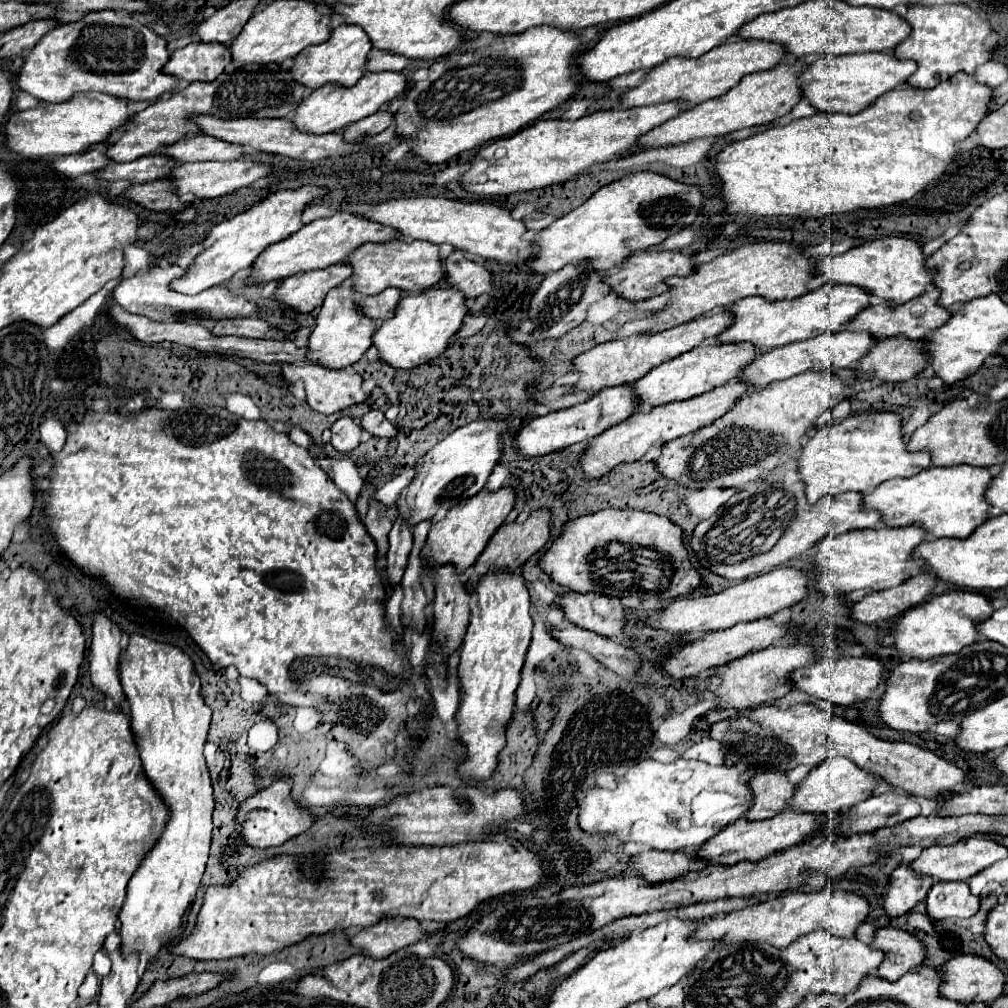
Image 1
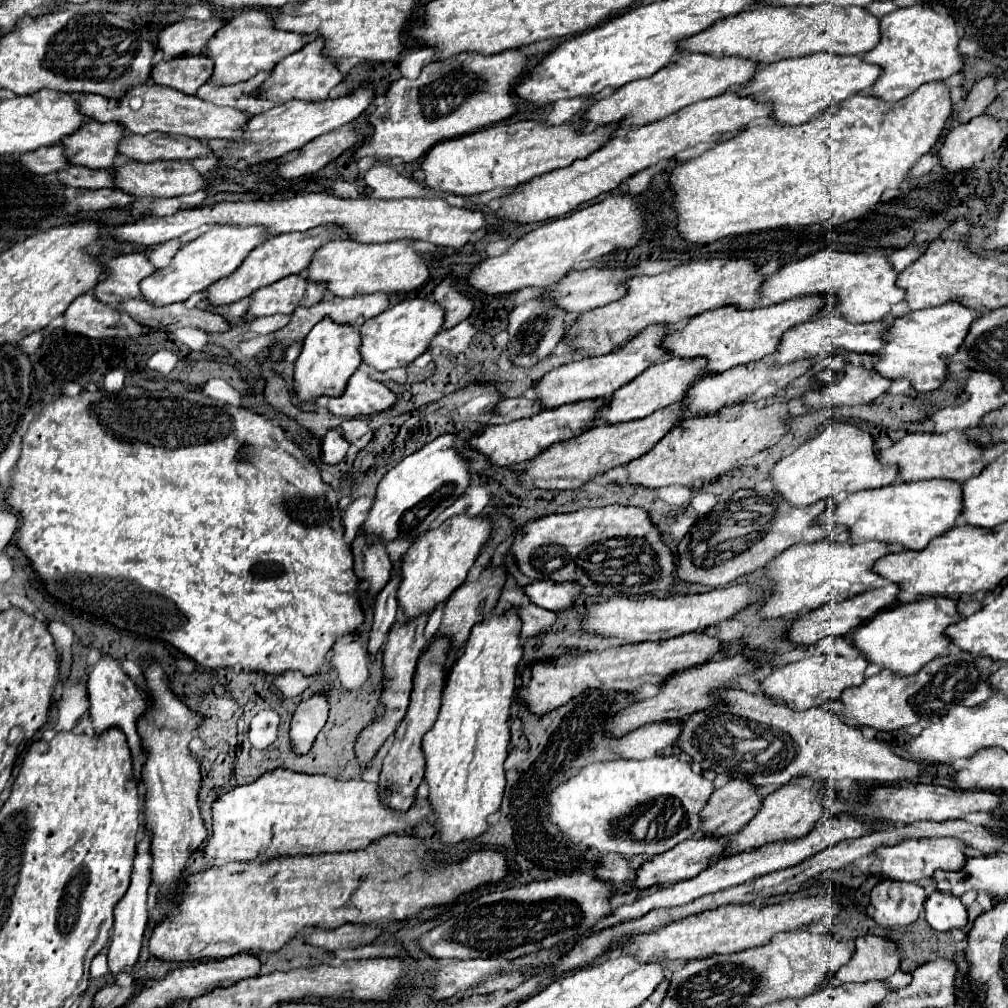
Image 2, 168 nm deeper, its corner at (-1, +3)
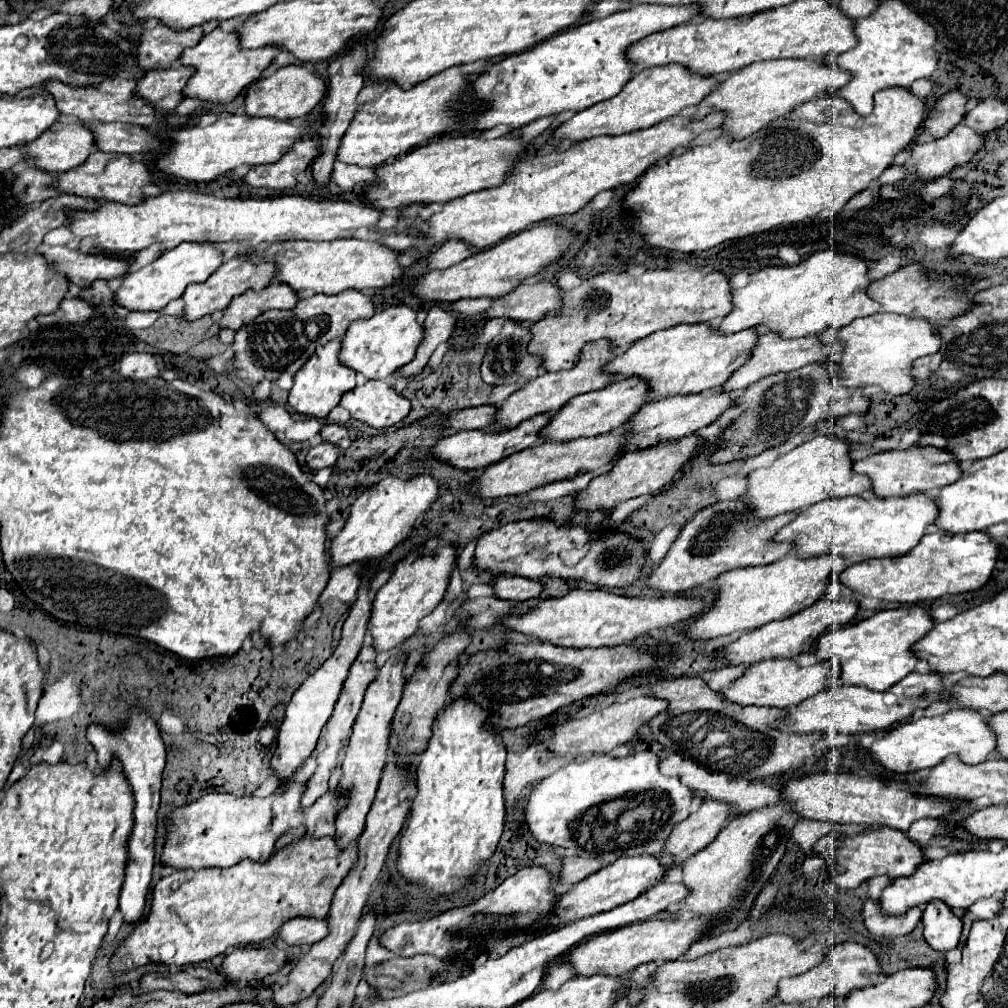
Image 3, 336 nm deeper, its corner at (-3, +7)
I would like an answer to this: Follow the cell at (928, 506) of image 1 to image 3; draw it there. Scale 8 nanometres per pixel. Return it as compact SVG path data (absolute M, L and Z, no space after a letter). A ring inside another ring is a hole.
M876 496L828 498L800 510L798 516L780 528L772 540L794 544L792 552L798 558L814 558L824 554L842 558L894 558L910 552L934 518L936 504L932 504L932 498L928 496L904 496L900 500L876 500Z

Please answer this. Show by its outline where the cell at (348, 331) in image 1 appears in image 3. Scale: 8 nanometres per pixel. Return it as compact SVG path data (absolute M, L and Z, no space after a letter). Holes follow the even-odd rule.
M332 340L326 346L316 348L316 352L308 358L308 362L296 372L294 386L292 386L290 396L288 396L288 404L298 414L326 418L330 414L330 410L338 406L340 398L356 386L356 372L350 372L350 368L344 368L336 360L338 352L340 352L340 340Z

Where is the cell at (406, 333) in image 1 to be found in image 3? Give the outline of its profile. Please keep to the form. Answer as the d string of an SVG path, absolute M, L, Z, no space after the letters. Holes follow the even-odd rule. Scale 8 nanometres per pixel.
M390 306L368 320L354 320L344 338L338 354L340 364L364 374L366 380L386 380L394 370L412 360L424 328L416 322L416 312L408 306Z

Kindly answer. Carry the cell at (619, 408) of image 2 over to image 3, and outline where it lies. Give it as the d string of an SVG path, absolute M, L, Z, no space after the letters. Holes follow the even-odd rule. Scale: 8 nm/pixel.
M624 378L624 380L614 380L606 388L582 394L578 398L572 398L568 404L564 404L552 418L550 422L540 430L540 440L542 442L568 442L576 440L582 436L598 436L598 434L608 434L614 428L622 428L626 420L630 420L632 414L638 412L638 408L646 402L648 390L646 384L640 382L640 378Z

